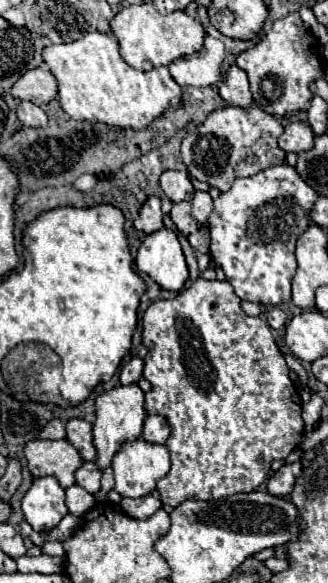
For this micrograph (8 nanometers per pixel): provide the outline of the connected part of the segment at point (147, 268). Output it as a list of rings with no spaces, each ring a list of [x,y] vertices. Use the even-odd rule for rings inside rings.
[[[163,227],[161,231],[149,233],[137,253],[137,267],[147,273],[161,289],[181,291],[189,279],[185,255],[177,233]]]

